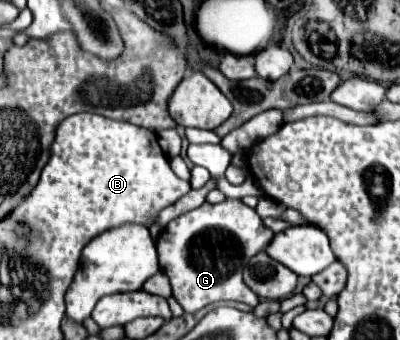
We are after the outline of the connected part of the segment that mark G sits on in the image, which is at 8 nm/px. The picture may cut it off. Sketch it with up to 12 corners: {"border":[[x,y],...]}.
{"border":[[238,199],[170,221],[160,269],[186,313],[258,305],[242,281],[274,233]]}

